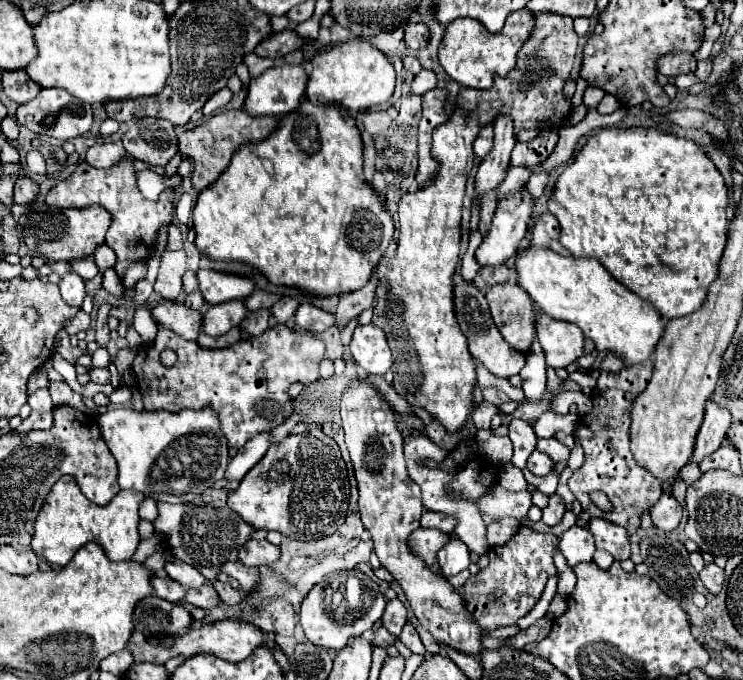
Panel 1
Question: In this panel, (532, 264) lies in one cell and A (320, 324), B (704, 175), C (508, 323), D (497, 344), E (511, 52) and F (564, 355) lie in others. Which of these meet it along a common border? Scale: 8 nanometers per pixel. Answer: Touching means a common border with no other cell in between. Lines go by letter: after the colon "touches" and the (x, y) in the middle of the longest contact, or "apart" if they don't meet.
A: apart
B: touches (622, 284)
C: touches (528, 296)
D: apart
E: apart
F: touches (565, 321)

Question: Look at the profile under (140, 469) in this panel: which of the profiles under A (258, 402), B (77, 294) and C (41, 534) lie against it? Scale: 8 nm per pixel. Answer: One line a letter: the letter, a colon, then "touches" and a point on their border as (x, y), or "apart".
A: touches (197, 409)
B: apart
C: touches (135, 490)

